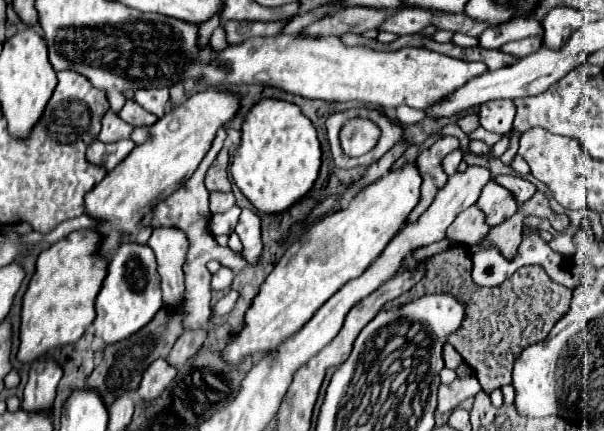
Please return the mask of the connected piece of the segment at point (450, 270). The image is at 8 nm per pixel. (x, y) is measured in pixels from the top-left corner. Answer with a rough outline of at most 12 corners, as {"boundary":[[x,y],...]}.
{"boundary":[[463,245],[419,261],[397,305],[449,293],[465,319],[447,341],[485,393],[569,311],[541,266],[503,285],[471,279]]}

